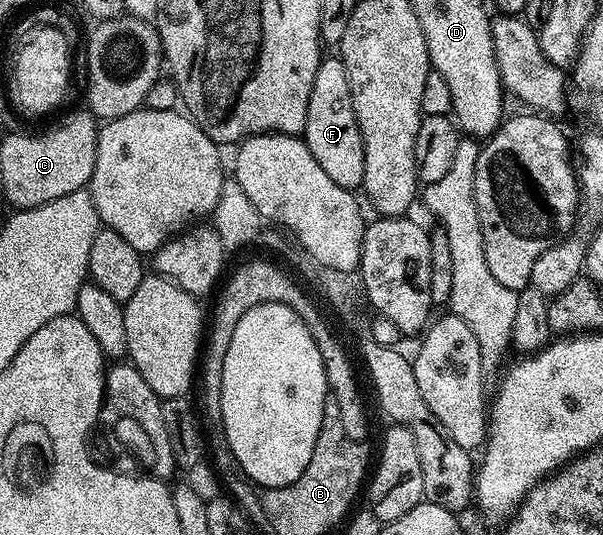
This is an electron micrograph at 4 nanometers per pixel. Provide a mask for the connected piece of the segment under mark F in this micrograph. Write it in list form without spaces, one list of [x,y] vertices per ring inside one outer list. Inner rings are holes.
[[[340,58],[323,59],[312,82],[312,94],[308,94],[308,118],[301,135],[306,141],[312,158],[320,162],[324,174],[336,182],[336,186],[358,190],[364,178],[364,142],[360,126],[356,122],[356,110],[352,106],[352,90],[348,82],[348,70]]]

